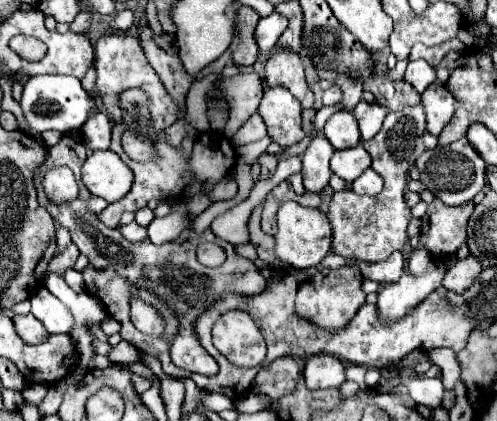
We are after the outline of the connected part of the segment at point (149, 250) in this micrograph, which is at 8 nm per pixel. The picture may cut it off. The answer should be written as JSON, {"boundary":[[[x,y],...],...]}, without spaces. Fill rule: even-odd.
{"boundary":[[[78,182],[80,186],[80,196],[76,202],[66,204],[66,206],[56,206],[50,204],[46,198],[38,202],[50,212],[50,216],[60,222],[62,226],[66,226],[72,234],[72,242],[78,246],[78,250],[90,260],[90,264],[96,270],[116,270],[116,274],[124,276],[130,284],[134,284],[136,288],[144,288],[148,292],[152,292],[160,302],[164,302],[166,306],[170,306],[174,318],[178,320],[178,334],[170,346],[170,358],[176,366],[186,368],[190,372],[202,374],[202,376],[216,376],[218,374],[218,364],[216,360],[200,346],[198,334],[196,334],[196,320],[202,312],[206,312],[214,302],[216,296],[228,294],[228,292],[236,292],[236,294],[260,294],[266,288],[266,278],[260,274],[260,270],[246,258],[242,258],[236,248],[218,238],[210,228],[204,230],[202,234],[198,234],[192,224],[188,224],[184,228],[184,232],[168,242],[168,244],[152,244],[148,238],[140,240],[140,242],[128,242],[122,238],[122,234],[116,228],[106,228],[104,224],[100,224],[96,220],[96,214],[90,214],[86,210],[86,202],[90,198],[88,188]],[[202,242],[214,242],[220,246],[226,246],[226,262],[218,268],[206,268],[196,260],[196,248]]]}

